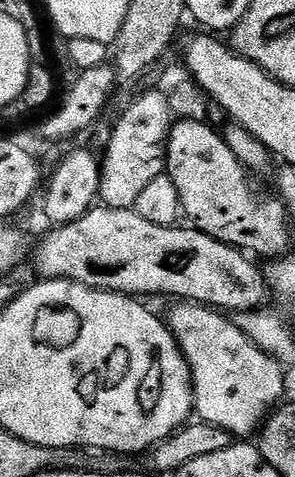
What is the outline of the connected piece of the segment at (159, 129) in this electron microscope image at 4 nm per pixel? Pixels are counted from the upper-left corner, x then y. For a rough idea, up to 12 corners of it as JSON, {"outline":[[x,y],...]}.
{"outline":[[146,93],[111,130],[101,206],[130,209],[165,172],[174,118]]}

